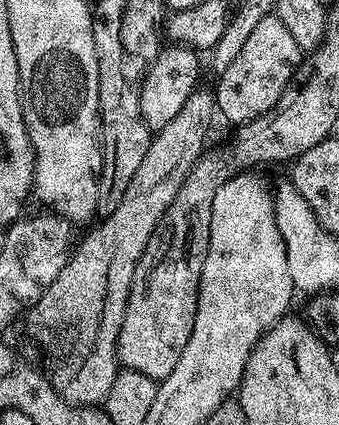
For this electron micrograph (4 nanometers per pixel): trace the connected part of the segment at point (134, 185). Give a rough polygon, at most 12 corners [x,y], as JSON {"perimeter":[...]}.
{"perimeter":[[197,90],[31,305],[67,404],[122,370],[134,272],[217,116]]}

